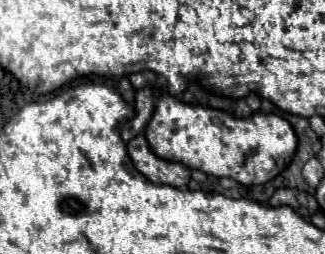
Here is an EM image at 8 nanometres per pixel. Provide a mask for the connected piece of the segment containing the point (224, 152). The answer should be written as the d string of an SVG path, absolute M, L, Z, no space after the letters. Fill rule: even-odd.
M162 87L162 95L156 101L156 111L146 127L146 139L152 151L166 161L178 161L190 169L230 177L244 185L272 181L290 165L298 145L292 125L280 115L256 111L252 117L240 119L220 109L186 105L172 97L166 87Z

